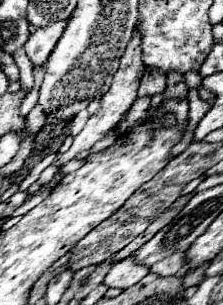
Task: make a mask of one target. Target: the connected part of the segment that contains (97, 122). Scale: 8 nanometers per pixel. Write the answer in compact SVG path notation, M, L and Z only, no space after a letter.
M136 25L136 29L134 29L134 33L132 33L132 39L130 39L130 43L128 43L128 47L126 47L126 51L124 51L124 55L122 55L122 59L120 59L120 67L118 67L118 71L116 71L116 75L114 75L114 79L112 79L112 87L110 87L110 91L100 99L100 109L98 109L98 113L94 113L90 119L88 119L88 123L84 125L84 129L82 129L82 133L80 135L76 135L74 137L74 143L72 143L72 147L70 147L70 151L66 151L66 153L62 153L62 155L58 155L58 161L60 161L60 165L62 163L66 163L66 161L70 161L70 159L74 159L80 151L86 151L86 149L90 149L96 141L100 141L108 131L112 131L118 123L120 123L120 119L122 119L122 115L132 107L132 103L136 101L136 93L138 93L138 83L140 83L140 77L142 77L142 73L144 73L144 63L142 63L142 41L138 39L138 25Z

